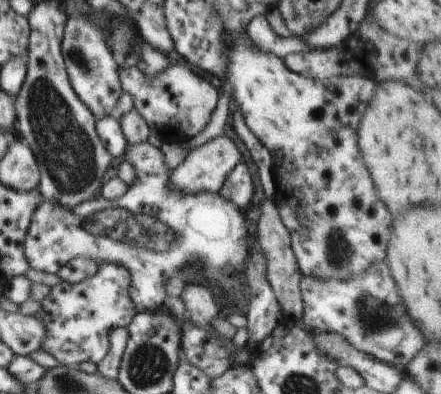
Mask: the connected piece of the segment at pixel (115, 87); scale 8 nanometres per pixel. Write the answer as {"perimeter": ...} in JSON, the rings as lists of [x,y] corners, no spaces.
{"perimeter":[[[70,16],[65,23],[61,48],[72,89],[82,103],[86,104],[96,120],[113,115],[123,89],[116,56],[106,45],[97,21],[92,16]]]}

